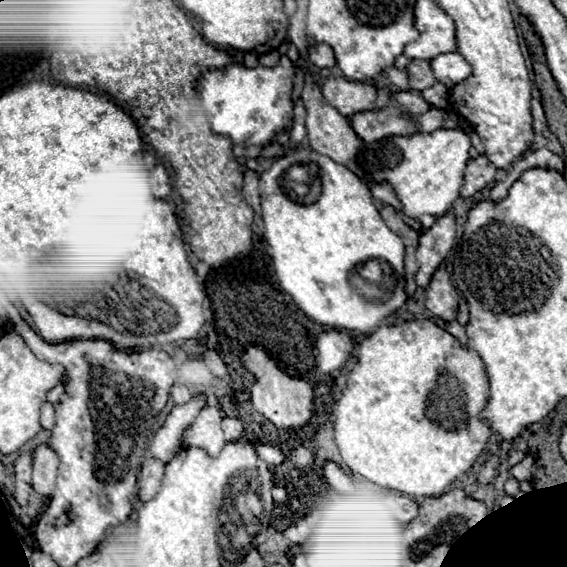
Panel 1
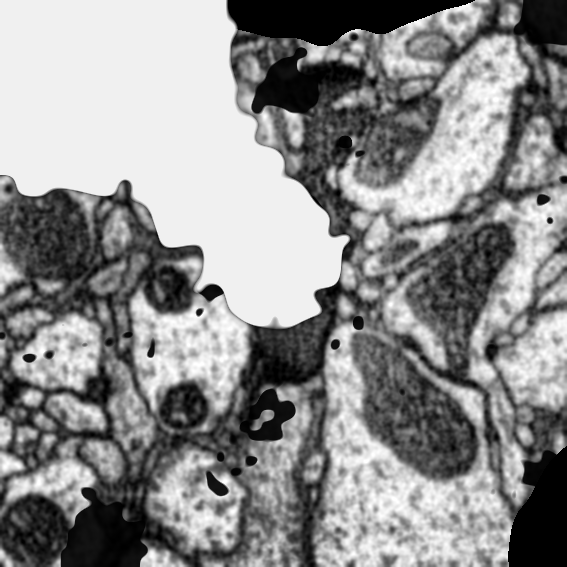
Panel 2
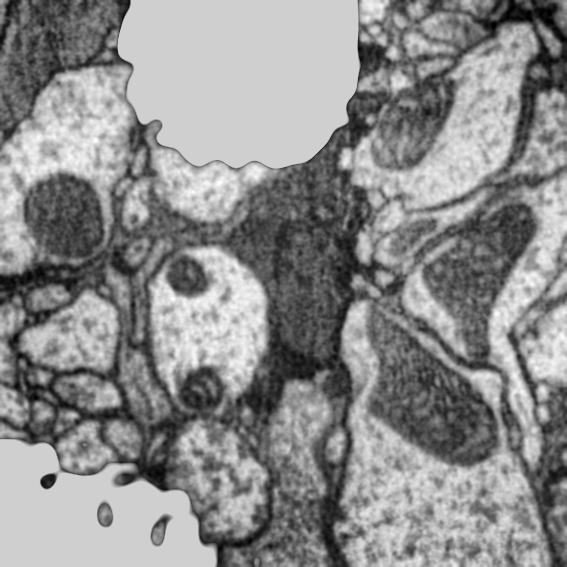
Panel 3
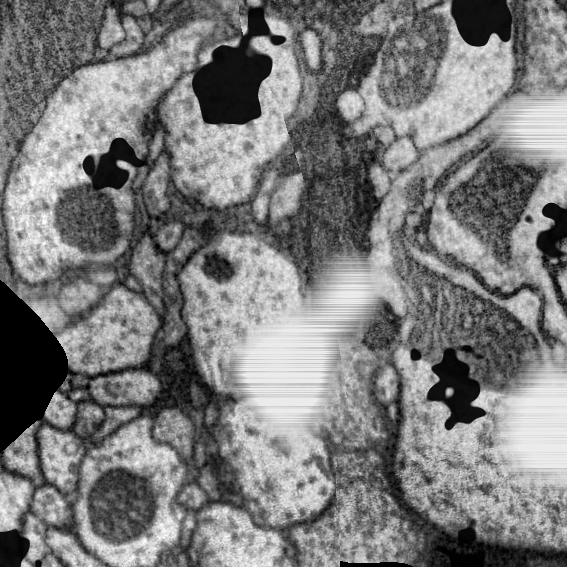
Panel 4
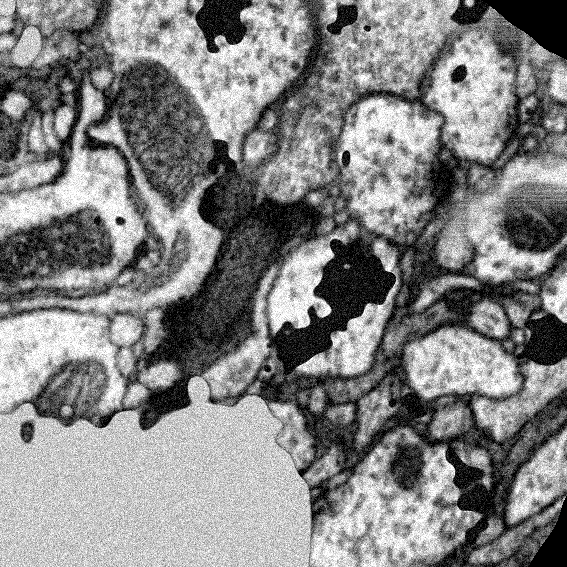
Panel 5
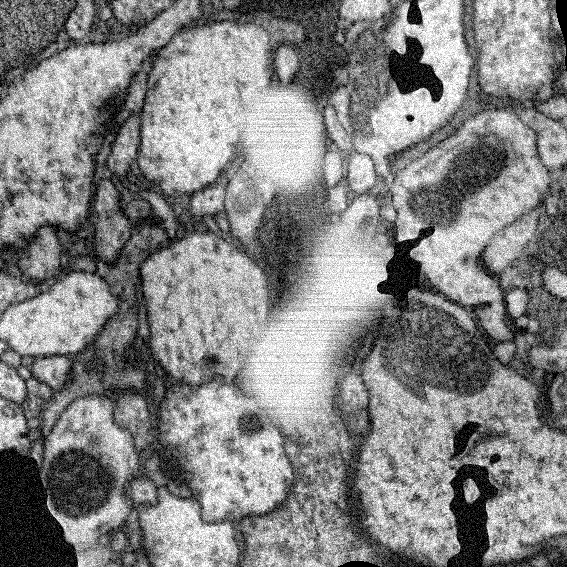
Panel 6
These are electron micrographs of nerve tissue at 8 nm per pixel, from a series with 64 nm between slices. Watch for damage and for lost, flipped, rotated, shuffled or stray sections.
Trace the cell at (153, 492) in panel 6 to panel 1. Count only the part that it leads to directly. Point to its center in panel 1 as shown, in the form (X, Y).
(320, 54)

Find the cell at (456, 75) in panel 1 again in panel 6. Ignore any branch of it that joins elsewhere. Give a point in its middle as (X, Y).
(6, 384)

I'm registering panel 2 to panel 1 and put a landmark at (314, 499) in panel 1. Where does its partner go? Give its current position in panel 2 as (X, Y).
(324, 121)

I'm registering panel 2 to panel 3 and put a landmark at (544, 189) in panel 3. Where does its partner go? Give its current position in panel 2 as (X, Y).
(525, 207)

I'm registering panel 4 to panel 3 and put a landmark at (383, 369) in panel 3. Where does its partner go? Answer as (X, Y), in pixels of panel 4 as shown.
(420, 305)

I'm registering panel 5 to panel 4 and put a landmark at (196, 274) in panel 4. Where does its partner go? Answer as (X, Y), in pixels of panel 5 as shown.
(348, 363)

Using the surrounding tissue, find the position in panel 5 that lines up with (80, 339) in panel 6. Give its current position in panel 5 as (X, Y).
(455, 338)

